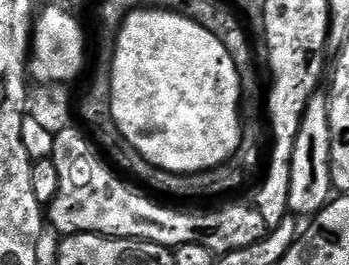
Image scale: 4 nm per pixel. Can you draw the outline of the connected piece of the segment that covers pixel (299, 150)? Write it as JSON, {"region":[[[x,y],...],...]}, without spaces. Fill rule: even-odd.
{"region":[[[323,93],[313,95],[305,110],[296,137],[295,153],[292,154],[291,189],[286,204],[296,216],[316,216],[326,206],[333,195],[333,174],[331,173],[331,125],[328,96]]]}

